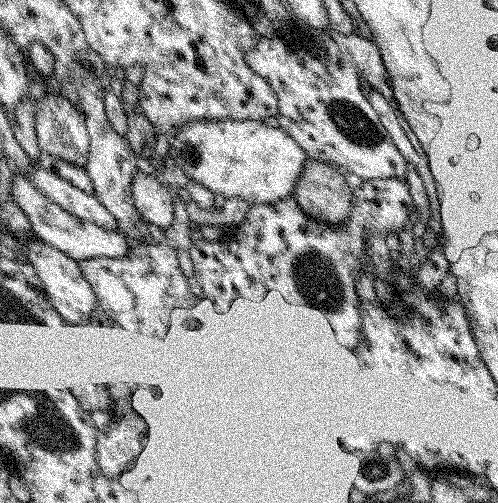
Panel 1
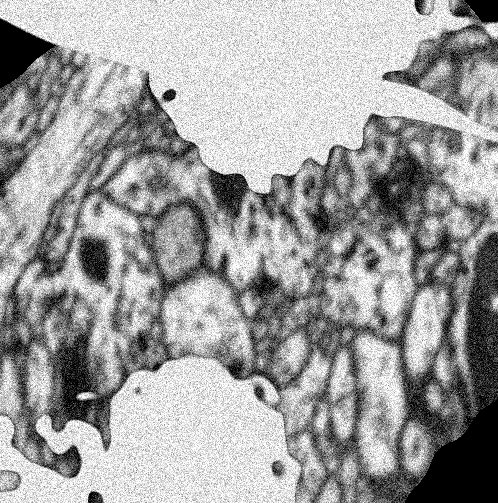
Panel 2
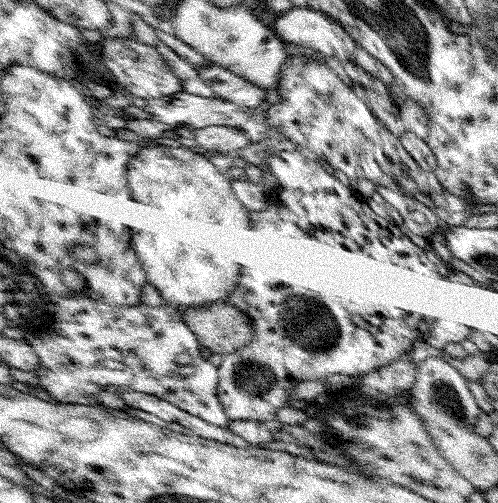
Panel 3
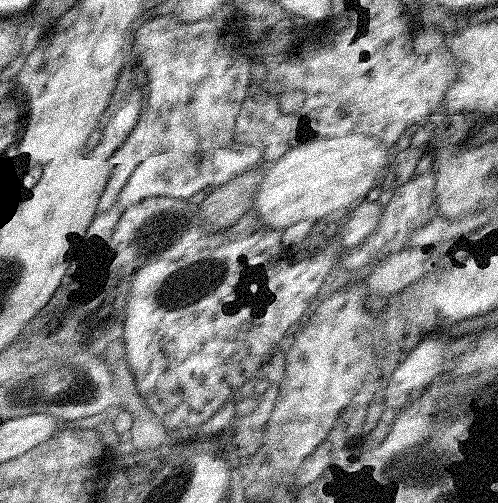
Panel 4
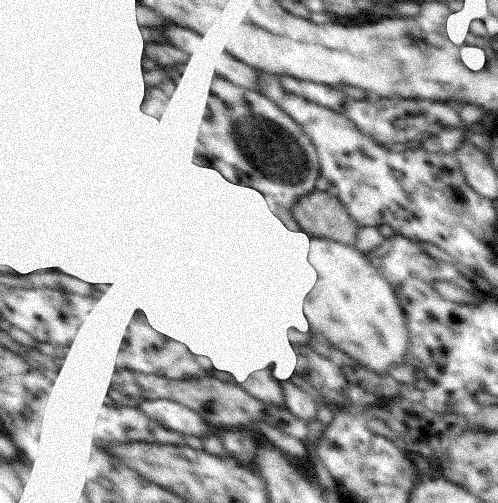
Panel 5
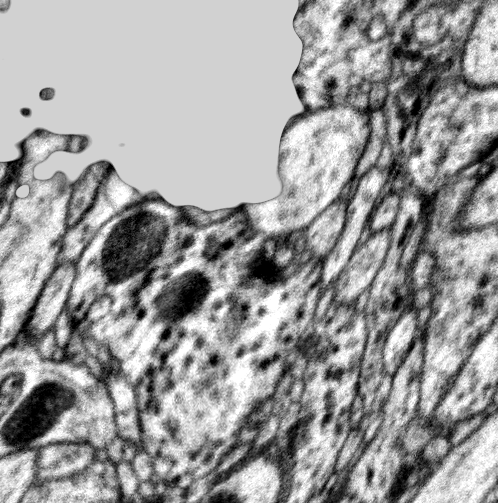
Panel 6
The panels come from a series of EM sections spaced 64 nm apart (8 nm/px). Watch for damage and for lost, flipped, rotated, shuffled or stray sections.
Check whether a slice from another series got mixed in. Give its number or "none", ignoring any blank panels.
none

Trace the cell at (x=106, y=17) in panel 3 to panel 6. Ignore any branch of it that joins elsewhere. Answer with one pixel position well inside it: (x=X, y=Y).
(x=489, y=55)

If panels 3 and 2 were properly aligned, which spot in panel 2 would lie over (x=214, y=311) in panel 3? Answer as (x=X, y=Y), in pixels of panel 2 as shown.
(x=185, y=274)

